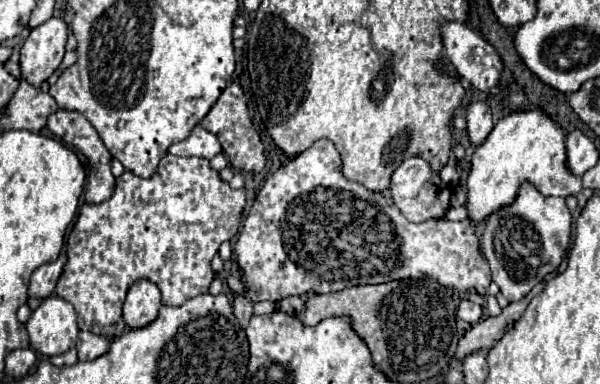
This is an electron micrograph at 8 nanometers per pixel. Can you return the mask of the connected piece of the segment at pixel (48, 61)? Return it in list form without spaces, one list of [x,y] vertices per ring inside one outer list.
[[[50,18],[34,28],[20,48],[22,78],[32,86],[46,82],[62,64],[68,26],[62,18]]]

